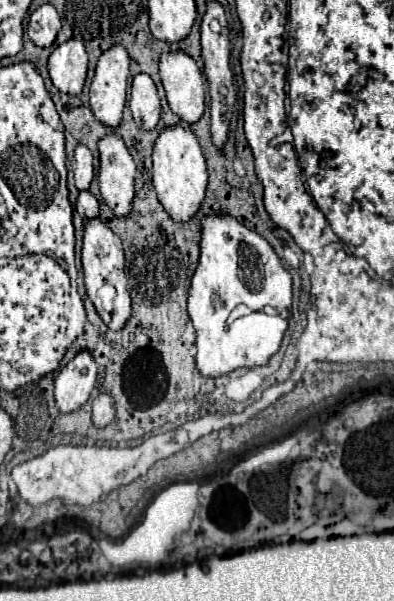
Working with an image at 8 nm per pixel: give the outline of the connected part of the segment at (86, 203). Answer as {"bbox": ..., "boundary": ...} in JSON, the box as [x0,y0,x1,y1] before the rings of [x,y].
{"bbox":[75,191,99,219],"boundary":[[[81,191],[79,197],[77,197],[75,207],[85,219],[91,219],[91,217],[99,215],[99,203],[97,203],[97,199],[95,199],[95,195],[91,191]]]}

